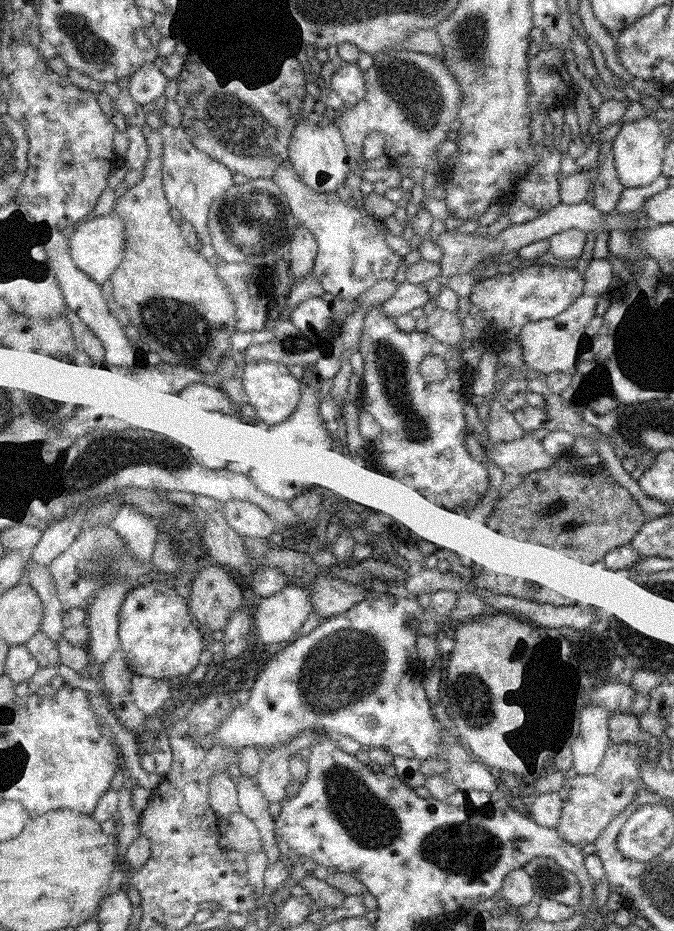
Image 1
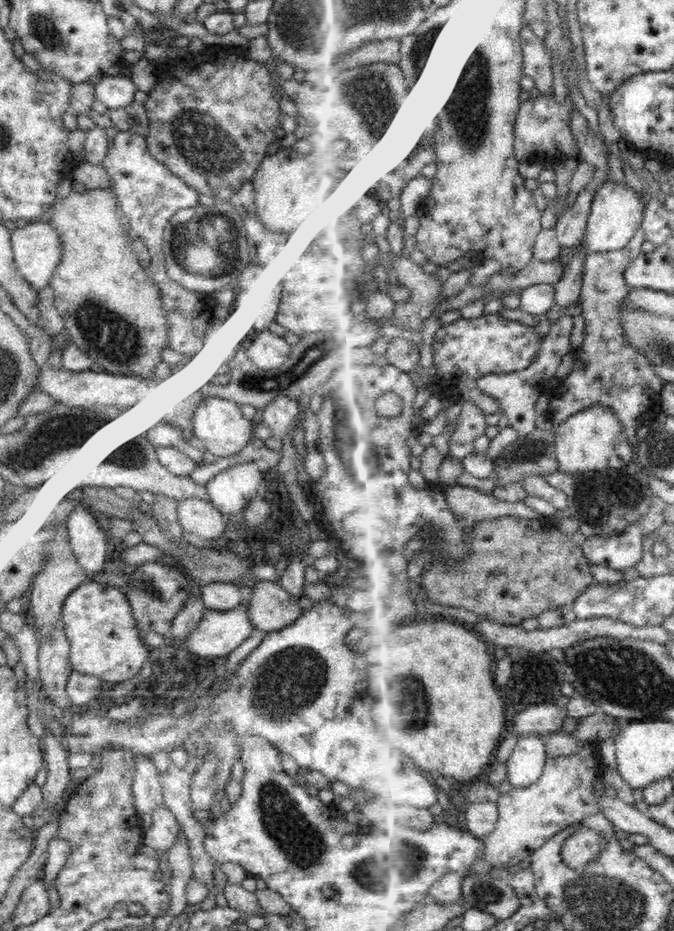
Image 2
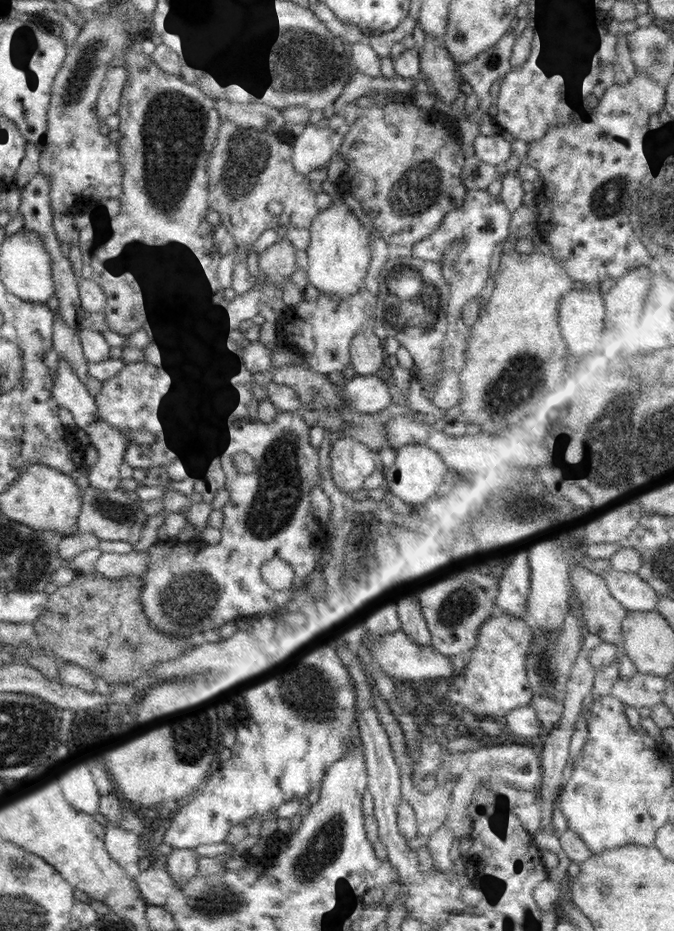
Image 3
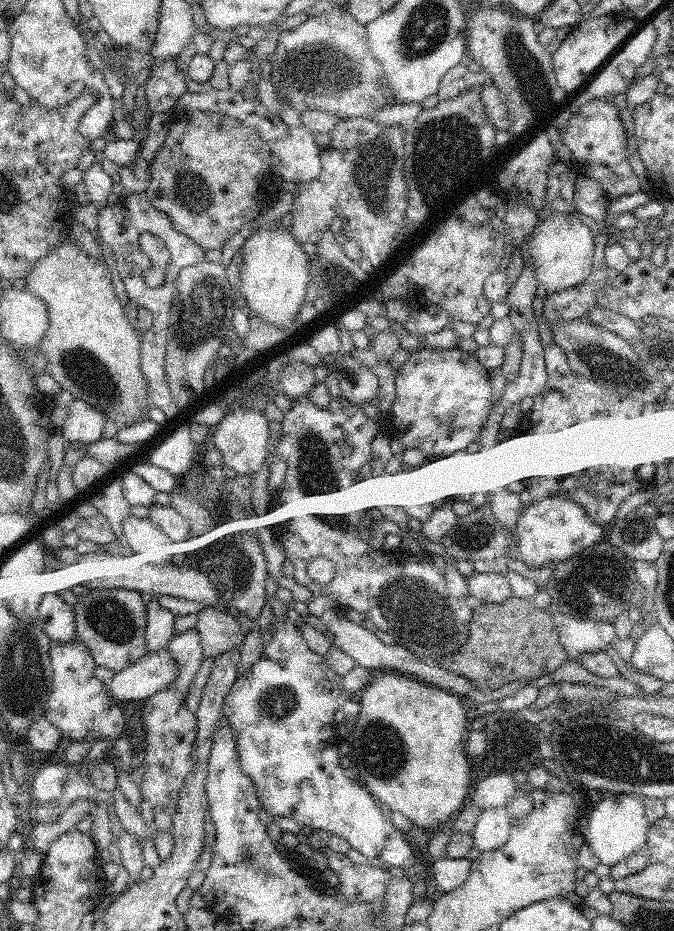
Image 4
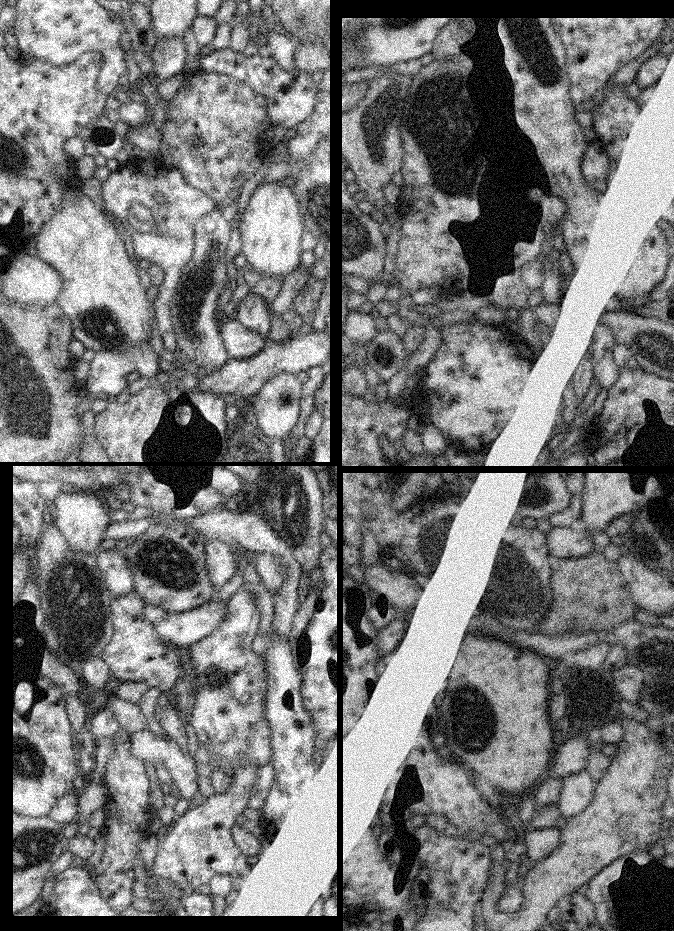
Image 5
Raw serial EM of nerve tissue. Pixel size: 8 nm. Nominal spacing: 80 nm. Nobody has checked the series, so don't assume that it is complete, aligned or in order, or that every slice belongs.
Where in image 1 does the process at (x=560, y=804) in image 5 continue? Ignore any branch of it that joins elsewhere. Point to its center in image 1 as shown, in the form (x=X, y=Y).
(x=588, y=752)

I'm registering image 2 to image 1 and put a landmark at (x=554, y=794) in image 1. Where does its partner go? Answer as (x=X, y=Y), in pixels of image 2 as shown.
(x=491, y=806)

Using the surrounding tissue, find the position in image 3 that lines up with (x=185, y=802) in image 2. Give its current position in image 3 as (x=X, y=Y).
(x=417, y=833)

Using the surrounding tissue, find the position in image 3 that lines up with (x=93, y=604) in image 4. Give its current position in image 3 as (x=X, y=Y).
(x=478, y=586)

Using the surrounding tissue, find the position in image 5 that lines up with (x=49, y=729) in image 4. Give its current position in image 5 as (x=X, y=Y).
(x=108, y=670)

